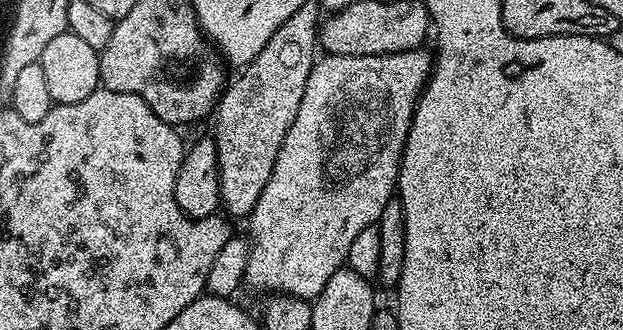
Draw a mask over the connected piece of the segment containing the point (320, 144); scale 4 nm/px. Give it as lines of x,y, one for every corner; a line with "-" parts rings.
417,47
410,48
407,52
385,52
383,54
365,54
364,56
323,54
316,59
308,81
305,82
300,108
297,110
296,117
293,119
292,125
289,126
288,132
284,136
283,145
280,146
276,156
272,176
249,215
251,236
249,235
247,265
243,270
246,287
248,284
251,288
264,288
267,294
282,294
295,296
299,300
308,302
314,301
315,297
319,296
321,290
325,288
325,282
329,282
329,278
333,278
333,274
338,268
347,264
347,254
357,234
360,234
366,227
378,225
381,210
385,210
385,206
393,199
393,193
396,191
403,145
407,142
407,131
411,128
411,114
415,111
419,93
422,92
433,67
432,57
426,56
423,51
422,47

